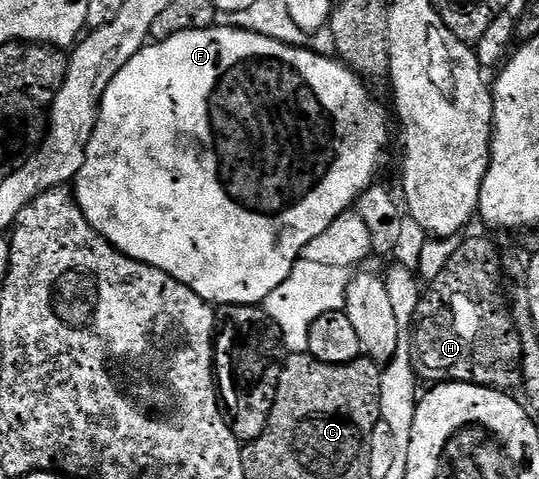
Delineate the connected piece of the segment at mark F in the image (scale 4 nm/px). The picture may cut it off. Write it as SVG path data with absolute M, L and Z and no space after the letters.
M212 26L201 30L185 30L181 34L173 34L173 38L165 38L164 40L144 44L143 49L137 54L133 54L133 58L129 58L129 62L125 62L125 66L121 66L121 70L117 70L113 82L109 82L109 86L103 95L103 100L99 104L99 120L96 122L93 134L89 138L87 157L73 181L75 201L81 206L89 226L93 226L93 230L97 230L97 234L104 236L121 254L169 274L177 282L189 286L202 300L206 300L212 306L230 306L232 304L262 305L263 300L269 298L269 294L273 294L273 290L277 290L277 286L281 286L281 282L285 282L285 278L289 278L293 266L302 257L303 248L309 246L309 242L313 242L313 238L317 238L317 234L322 234L324 230L328 229L329 224L335 218L348 211L358 201L362 193L376 183L374 182L375 171L379 168L379 159L382 158L383 147L387 144L387 116L383 113L382 106L377 101L371 100L370 94L367 93L368 85L338 59L332 58L330 60L329 57L322 56L319 52L310 52L309 49L310 47L307 46L277 42L273 38L265 38L261 34L253 34L245 30L224 28L222 26Z

